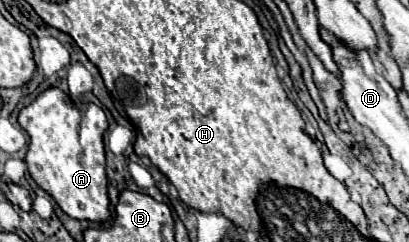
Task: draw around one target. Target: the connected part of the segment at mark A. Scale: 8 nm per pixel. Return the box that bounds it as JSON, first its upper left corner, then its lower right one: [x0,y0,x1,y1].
[19,87,111,223]

